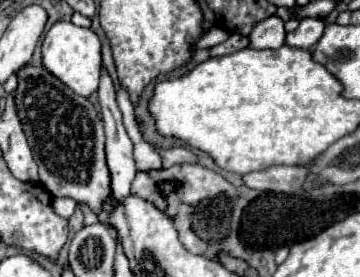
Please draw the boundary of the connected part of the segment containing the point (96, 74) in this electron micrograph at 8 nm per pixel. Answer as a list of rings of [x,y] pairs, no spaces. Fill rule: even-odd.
[[[70,21],[54,23],[42,45],[42,65],[48,71],[52,71],[52,75],[56,75],[74,93],[90,97],[94,91],[98,91],[102,71],[102,41],[92,29],[78,27]]]

